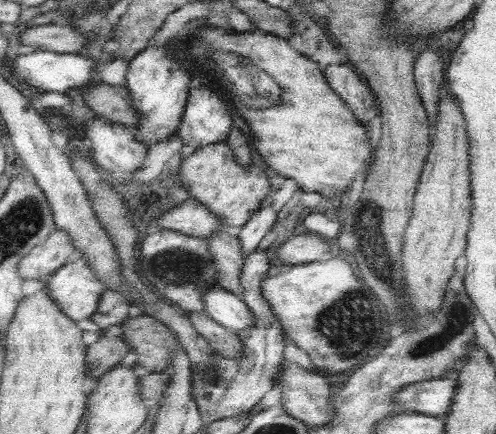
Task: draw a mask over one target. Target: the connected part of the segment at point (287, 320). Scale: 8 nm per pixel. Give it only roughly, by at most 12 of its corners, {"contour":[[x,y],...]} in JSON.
{"contour":[[342,258],[260,290],[284,342],[326,372],[369,360],[378,300]]}

